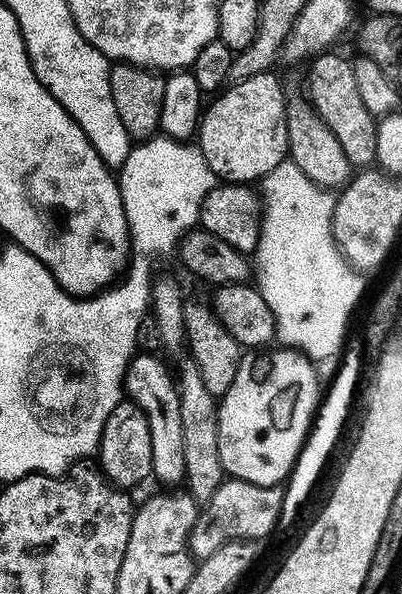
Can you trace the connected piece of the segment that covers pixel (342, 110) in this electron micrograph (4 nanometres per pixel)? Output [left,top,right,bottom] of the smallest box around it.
[306,51,377,167]

